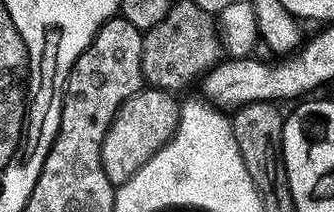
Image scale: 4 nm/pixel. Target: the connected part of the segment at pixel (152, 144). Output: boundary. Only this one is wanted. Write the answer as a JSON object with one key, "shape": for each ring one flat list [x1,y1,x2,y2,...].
{"shape":[[150,86,136,91,119,109,103,141,101,160,107,181,120,185,135,177,135,173,139,173,139,169,143,169,143,165,147,165,147,161,159,153,159,149,172,141,180,123,180,111,181,103,172,91,161,91,158,87]]}

